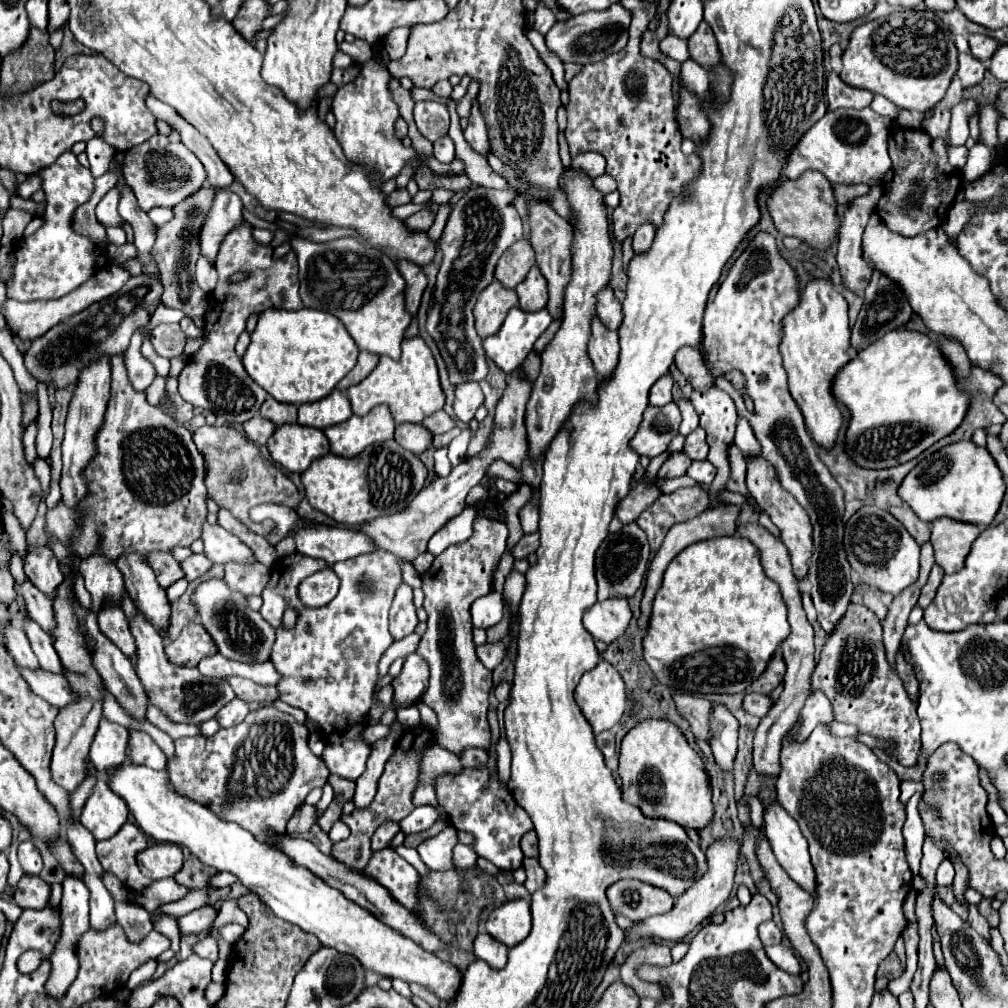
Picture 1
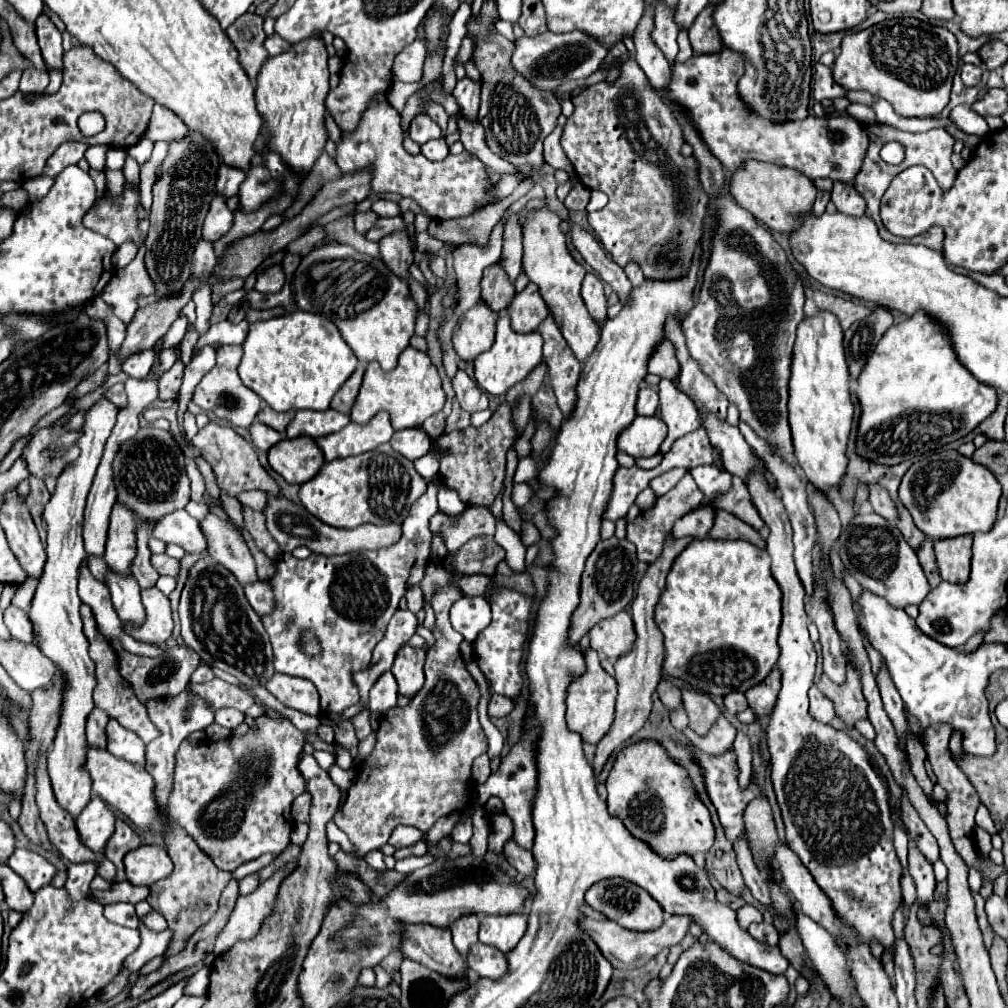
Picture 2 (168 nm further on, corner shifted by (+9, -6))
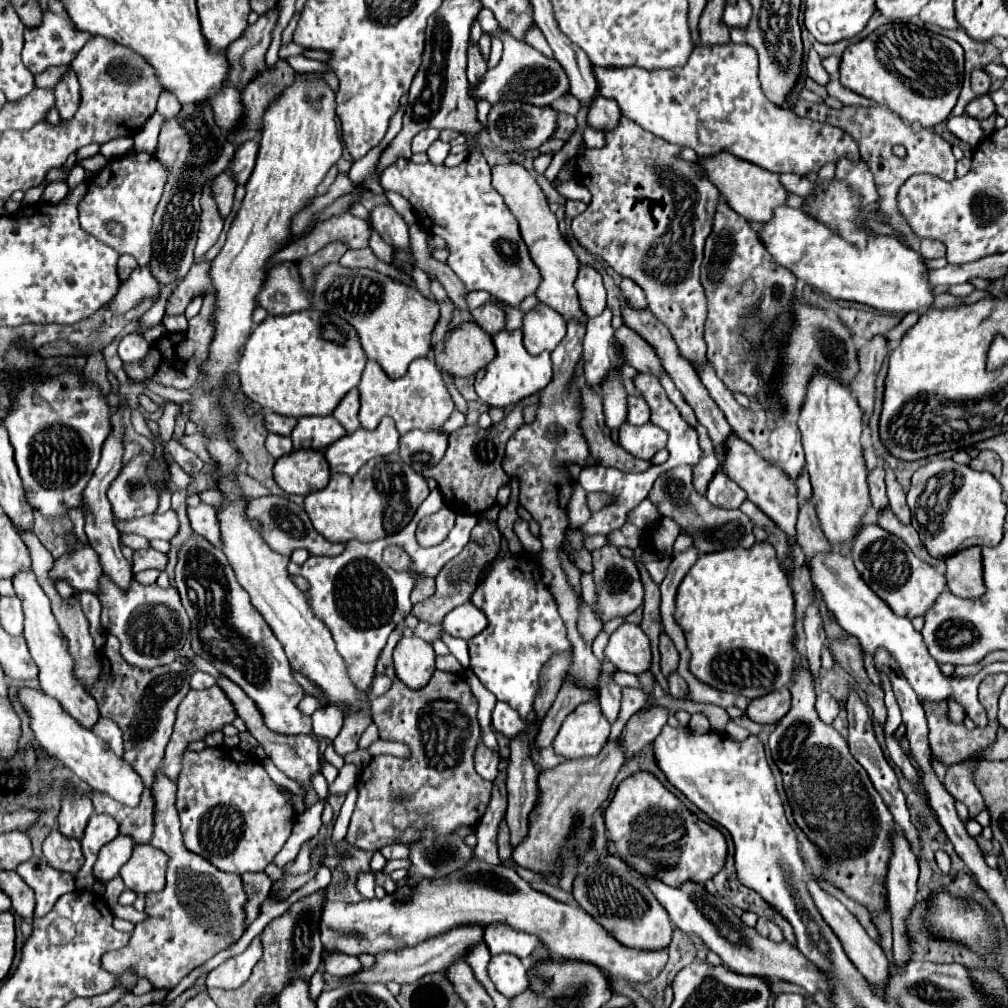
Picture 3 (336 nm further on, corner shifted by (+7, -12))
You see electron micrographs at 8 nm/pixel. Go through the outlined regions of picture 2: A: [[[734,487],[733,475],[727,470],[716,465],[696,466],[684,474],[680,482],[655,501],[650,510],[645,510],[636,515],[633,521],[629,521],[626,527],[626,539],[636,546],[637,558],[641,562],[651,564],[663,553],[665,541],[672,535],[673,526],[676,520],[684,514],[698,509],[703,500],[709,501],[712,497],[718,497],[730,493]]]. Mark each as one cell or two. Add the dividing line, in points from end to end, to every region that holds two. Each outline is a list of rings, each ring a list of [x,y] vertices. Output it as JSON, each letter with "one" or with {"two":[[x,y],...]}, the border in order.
{"A":{"two":[[691,471],[690,474],[705,499]]}}

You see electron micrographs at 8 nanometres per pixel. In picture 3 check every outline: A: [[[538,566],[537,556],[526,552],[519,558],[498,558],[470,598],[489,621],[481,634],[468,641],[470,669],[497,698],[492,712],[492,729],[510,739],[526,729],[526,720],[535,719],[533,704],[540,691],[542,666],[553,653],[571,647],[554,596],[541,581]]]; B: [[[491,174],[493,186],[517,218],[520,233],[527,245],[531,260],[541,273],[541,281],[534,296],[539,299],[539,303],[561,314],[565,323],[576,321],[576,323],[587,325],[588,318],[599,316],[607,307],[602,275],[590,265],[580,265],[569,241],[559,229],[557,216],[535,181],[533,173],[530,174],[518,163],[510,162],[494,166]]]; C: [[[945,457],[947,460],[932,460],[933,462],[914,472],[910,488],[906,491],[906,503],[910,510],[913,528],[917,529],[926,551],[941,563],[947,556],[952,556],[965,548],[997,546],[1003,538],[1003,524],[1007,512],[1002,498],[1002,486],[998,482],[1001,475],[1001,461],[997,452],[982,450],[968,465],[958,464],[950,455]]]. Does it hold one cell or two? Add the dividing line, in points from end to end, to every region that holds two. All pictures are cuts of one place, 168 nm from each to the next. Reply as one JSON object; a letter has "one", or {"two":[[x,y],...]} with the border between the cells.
{"A":{"two":[[497,701],[500,700],[507,703],[524,721]]},"B":{"two":[[580,265],[573,286],[580,308],[588,317]]},"C":{"two":[[968,465],[977,470],[988,471],[997,479]]}}

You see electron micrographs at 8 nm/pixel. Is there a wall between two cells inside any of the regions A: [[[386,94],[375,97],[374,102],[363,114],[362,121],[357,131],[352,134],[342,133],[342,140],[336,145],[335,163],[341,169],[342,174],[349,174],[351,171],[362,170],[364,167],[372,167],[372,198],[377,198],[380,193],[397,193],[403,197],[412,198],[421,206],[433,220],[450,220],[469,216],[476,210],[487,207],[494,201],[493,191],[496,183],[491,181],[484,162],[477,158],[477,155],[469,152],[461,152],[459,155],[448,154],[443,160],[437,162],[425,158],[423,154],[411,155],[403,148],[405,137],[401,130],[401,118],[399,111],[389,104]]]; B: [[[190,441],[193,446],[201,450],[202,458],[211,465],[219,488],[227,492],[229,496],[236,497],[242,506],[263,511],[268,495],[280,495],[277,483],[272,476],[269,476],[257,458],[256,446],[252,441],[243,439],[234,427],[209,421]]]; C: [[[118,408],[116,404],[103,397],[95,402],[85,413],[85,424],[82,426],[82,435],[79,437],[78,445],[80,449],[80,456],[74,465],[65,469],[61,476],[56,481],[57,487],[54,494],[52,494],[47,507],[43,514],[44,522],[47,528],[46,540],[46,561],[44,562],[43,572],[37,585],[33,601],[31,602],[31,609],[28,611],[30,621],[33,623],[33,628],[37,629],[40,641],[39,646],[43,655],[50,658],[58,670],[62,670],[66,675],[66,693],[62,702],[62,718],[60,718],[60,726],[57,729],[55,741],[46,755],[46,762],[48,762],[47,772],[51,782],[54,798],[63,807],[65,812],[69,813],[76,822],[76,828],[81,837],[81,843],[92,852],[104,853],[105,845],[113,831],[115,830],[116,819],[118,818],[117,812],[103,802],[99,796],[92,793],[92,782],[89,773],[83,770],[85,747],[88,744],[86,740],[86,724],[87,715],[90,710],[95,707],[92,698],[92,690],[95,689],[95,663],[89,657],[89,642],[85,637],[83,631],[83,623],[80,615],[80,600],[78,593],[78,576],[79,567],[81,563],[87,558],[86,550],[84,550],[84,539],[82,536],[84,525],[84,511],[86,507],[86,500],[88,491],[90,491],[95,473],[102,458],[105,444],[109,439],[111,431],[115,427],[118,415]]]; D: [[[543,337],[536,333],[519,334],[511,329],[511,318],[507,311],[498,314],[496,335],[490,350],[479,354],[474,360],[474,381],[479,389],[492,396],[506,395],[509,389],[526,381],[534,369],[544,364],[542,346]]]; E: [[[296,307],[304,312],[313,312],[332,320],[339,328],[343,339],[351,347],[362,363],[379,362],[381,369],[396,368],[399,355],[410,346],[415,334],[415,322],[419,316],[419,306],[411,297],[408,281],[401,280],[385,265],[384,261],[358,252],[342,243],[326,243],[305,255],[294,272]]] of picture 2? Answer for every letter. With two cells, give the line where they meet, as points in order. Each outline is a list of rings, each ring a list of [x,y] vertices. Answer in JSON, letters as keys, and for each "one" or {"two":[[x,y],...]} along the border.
{"A":"one","B":{"two":[[268,494],[260,489],[253,488],[241,491],[236,496]]},"C":{"two":[[93,794],[84,807],[77,819]]},"D":"one","E":"one"}

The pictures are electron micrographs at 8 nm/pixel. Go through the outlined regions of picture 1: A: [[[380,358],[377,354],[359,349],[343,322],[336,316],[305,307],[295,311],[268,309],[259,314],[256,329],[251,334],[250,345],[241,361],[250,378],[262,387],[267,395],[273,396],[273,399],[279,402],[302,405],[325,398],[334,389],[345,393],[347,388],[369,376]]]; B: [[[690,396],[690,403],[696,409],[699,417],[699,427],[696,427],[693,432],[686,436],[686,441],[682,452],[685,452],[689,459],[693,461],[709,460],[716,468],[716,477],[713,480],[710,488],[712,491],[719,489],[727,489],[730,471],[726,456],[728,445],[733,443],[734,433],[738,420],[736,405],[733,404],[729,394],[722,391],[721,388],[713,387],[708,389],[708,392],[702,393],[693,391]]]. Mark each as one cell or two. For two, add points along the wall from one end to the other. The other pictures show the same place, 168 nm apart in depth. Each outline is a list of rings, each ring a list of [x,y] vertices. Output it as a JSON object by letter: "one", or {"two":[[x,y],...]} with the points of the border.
{"A":{"two":[[359,349],[355,363],[335,385],[336,388]]},"B":{"two":[[699,427],[702,428],[705,434],[708,447],[707,458]]}}

